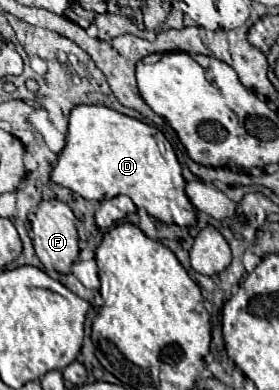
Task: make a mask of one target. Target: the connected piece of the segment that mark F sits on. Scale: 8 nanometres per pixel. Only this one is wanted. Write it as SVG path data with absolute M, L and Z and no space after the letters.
M44 199L38 205L38 211L34 213L31 222L32 241L38 259L46 269L54 269L56 273L70 273L70 267L78 257L78 231L74 219L76 217L72 209L60 199Z

